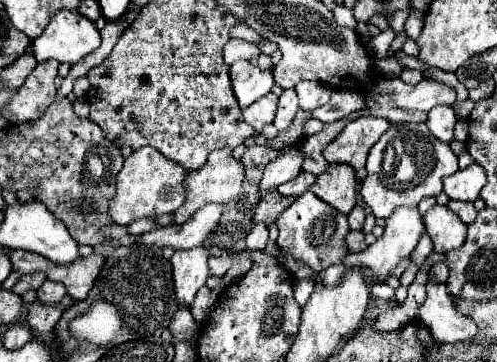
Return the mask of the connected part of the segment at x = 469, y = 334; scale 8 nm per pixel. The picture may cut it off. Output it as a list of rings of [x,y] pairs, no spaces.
[[[427,272],[427,300],[421,304],[417,318],[431,330],[437,342],[463,342],[475,336],[475,322],[459,314],[447,292],[445,282],[435,284],[433,274]]]

